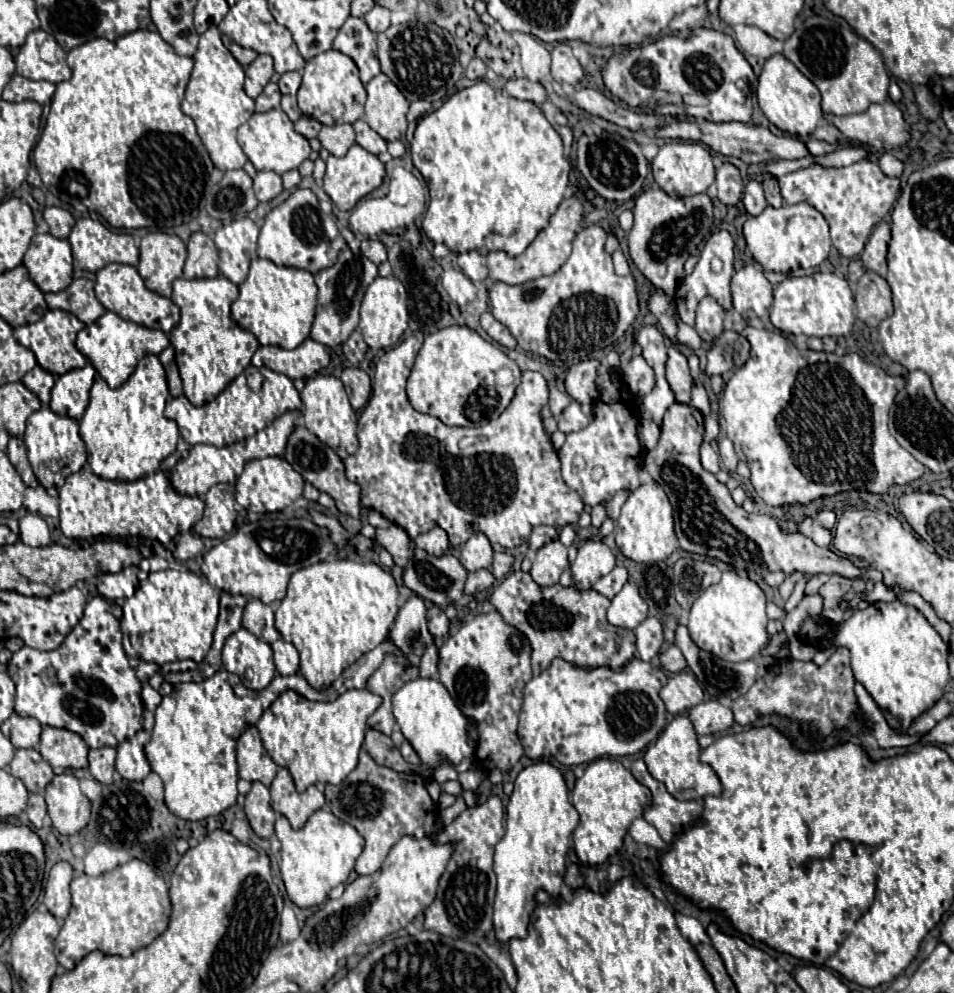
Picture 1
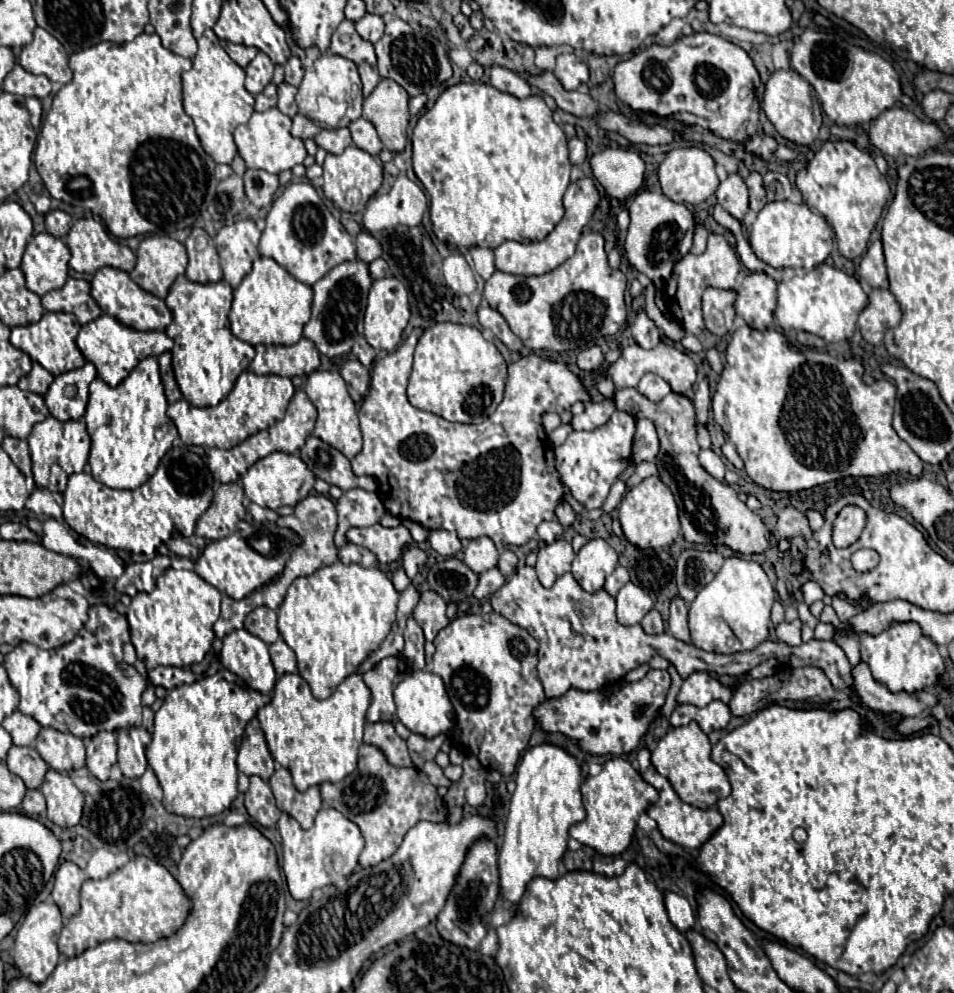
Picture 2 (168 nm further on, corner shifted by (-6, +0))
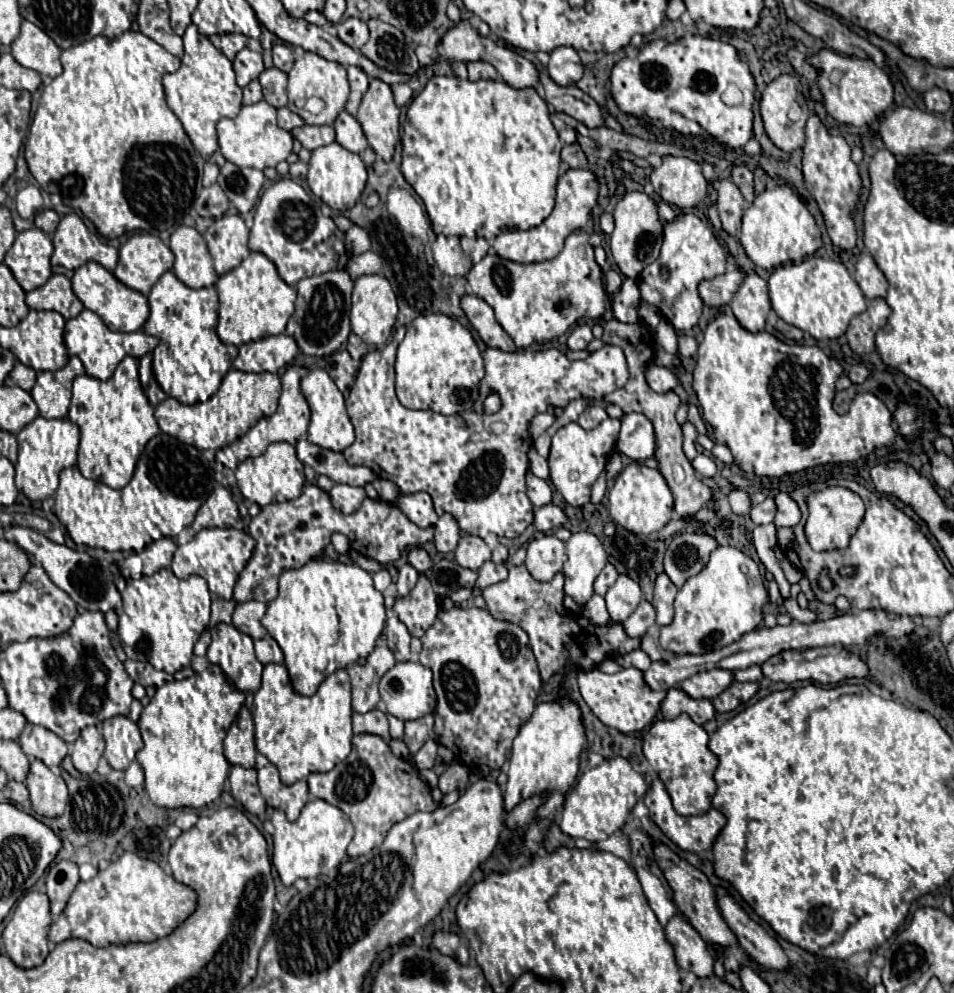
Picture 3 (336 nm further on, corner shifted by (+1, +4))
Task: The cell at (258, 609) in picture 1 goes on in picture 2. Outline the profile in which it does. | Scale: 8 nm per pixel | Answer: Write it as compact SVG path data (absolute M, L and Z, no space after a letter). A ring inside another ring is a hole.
M256 607L244 621L244 627L260 637L264 643L272 645L280 639L280 633L278 633L278 627L276 627L276 611L268 609L268 607Z

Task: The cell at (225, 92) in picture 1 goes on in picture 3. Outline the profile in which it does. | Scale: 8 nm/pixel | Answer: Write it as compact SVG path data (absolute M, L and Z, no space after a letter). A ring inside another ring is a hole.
M189 25L183 33L185 43L185 55L181 57L181 67L163 77L163 89L169 109L177 115L177 119L183 123L185 133L189 135L193 147L203 155L203 159L209 159L217 151L217 131L215 125L223 117L235 117L241 109L241 97L243 91L235 83L235 73L231 61L217 49L213 43L197 31L195 25Z

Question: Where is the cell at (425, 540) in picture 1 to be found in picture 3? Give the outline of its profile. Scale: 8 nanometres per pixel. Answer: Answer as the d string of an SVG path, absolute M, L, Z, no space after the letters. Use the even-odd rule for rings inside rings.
M443 513L439 517L439 521L435 523L435 547L437 547L437 551L441 551L441 553L455 551L459 537L461 537L459 533L461 533L461 529L459 529L459 523L455 521L455 517Z

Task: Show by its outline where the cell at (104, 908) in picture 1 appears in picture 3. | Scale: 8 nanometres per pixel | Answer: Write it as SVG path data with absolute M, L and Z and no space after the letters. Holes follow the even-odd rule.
M123 853L119 859L111 861L111 865L105 871L99 871L93 879L81 881L77 885L65 911L59 915L57 921L51 923L49 941L61 943L65 939L77 937L89 941L95 947L149 943L173 933L173 929L177 929L195 911L195 907L197 907L197 893L189 885L183 885L175 881L171 875L165 875L163 869L151 859L141 859L135 853Z

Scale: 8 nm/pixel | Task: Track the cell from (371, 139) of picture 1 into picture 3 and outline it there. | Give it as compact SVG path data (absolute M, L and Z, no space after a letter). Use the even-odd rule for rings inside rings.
M341 111L333 123L335 129L335 141L345 147L351 153L363 153L367 149L367 139L365 133L361 129L361 125L357 123L357 119L353 115L349 115L347 111Z

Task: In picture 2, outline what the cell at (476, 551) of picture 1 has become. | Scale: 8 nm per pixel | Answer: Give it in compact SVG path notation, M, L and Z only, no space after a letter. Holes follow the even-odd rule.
M488 537L472 539L468 543L468 547L464 549L464 563L474 573L484 573L484 571L496 567L496 563L498 563L498 551L496 551L492 539L488 539Z

